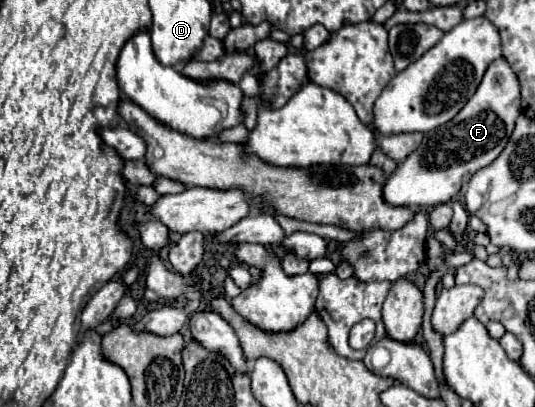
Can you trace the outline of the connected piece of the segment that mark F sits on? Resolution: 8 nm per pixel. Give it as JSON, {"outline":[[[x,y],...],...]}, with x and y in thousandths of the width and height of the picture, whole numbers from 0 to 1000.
{"outline":[[[933,140],[910,165],[903,199],[869,263],[839,302],[802,322],[791,337],[791,351],[742,410],[738,425],[727,430],[716,459],[720,494],[738,509],[813,509],[843,494],[865,450],[873,450],[895,415],[918,405],[933,386],[963,317],[963,292],[970,283],[970,194],[963,189],[955,160]]]}

